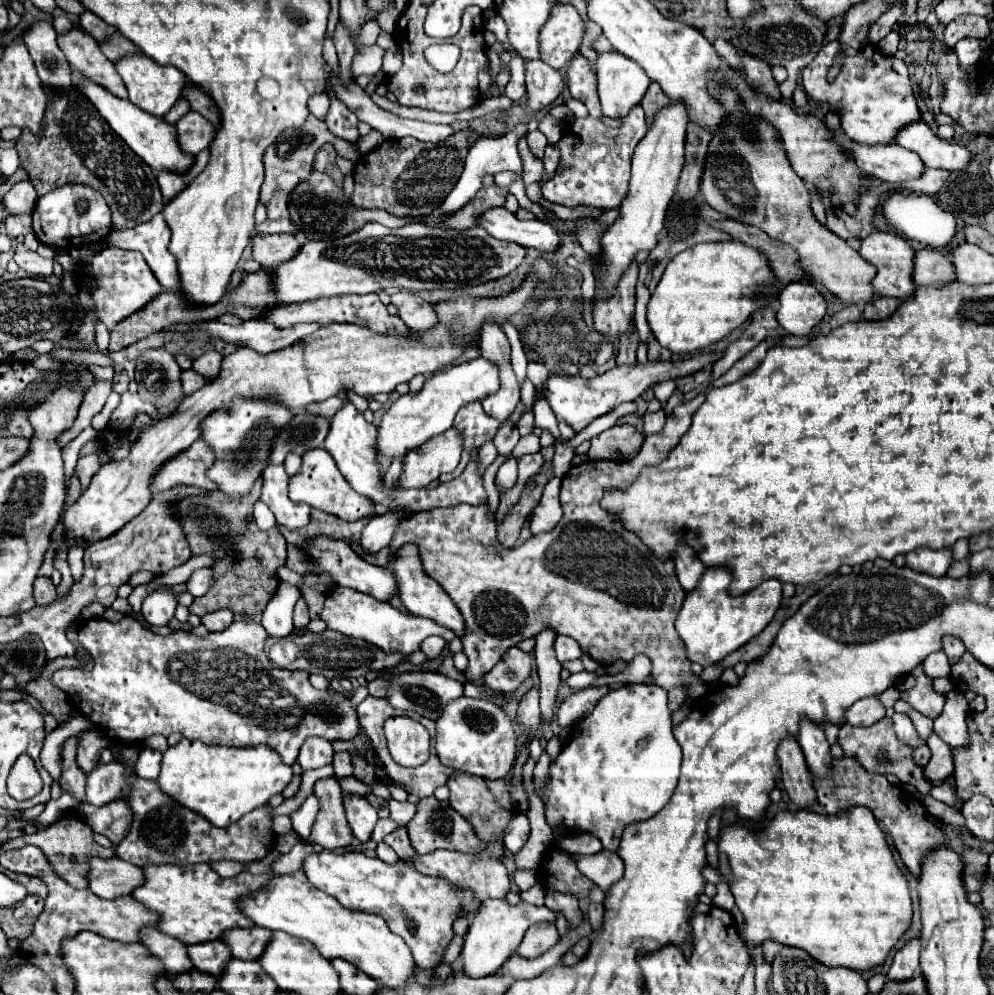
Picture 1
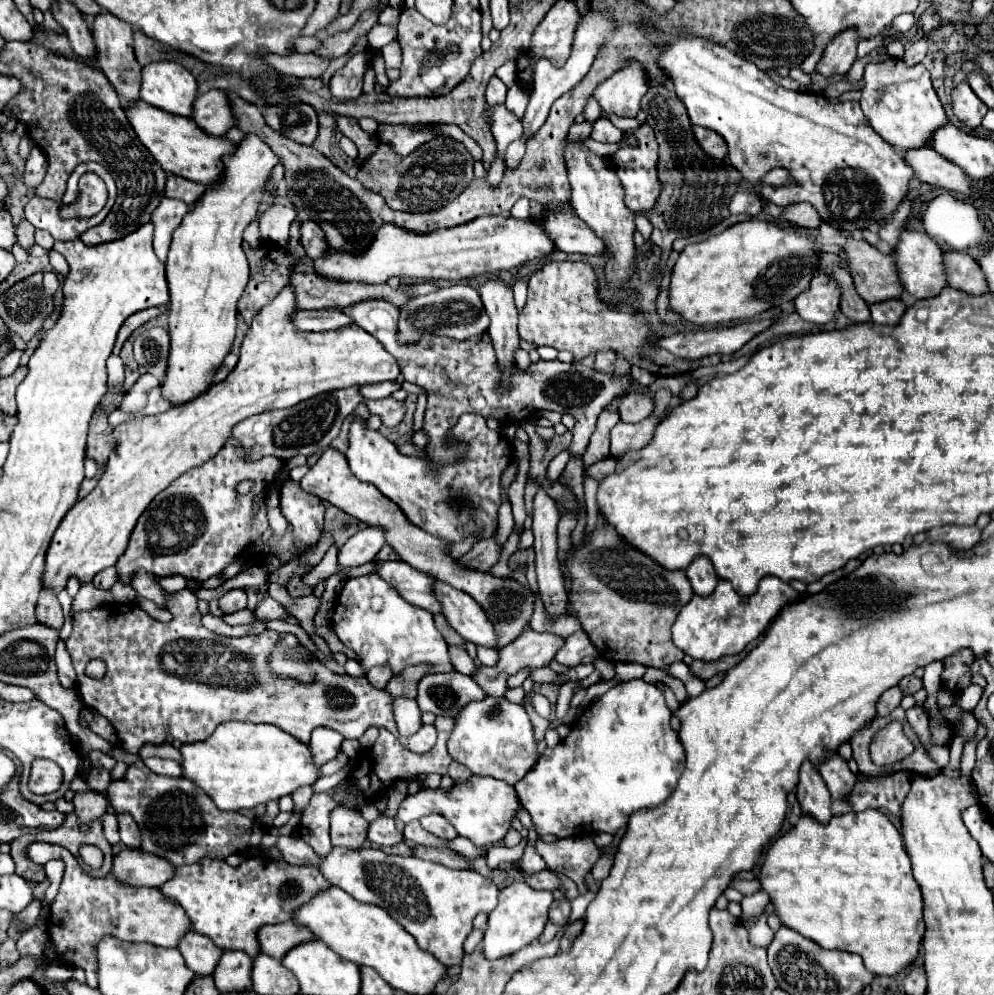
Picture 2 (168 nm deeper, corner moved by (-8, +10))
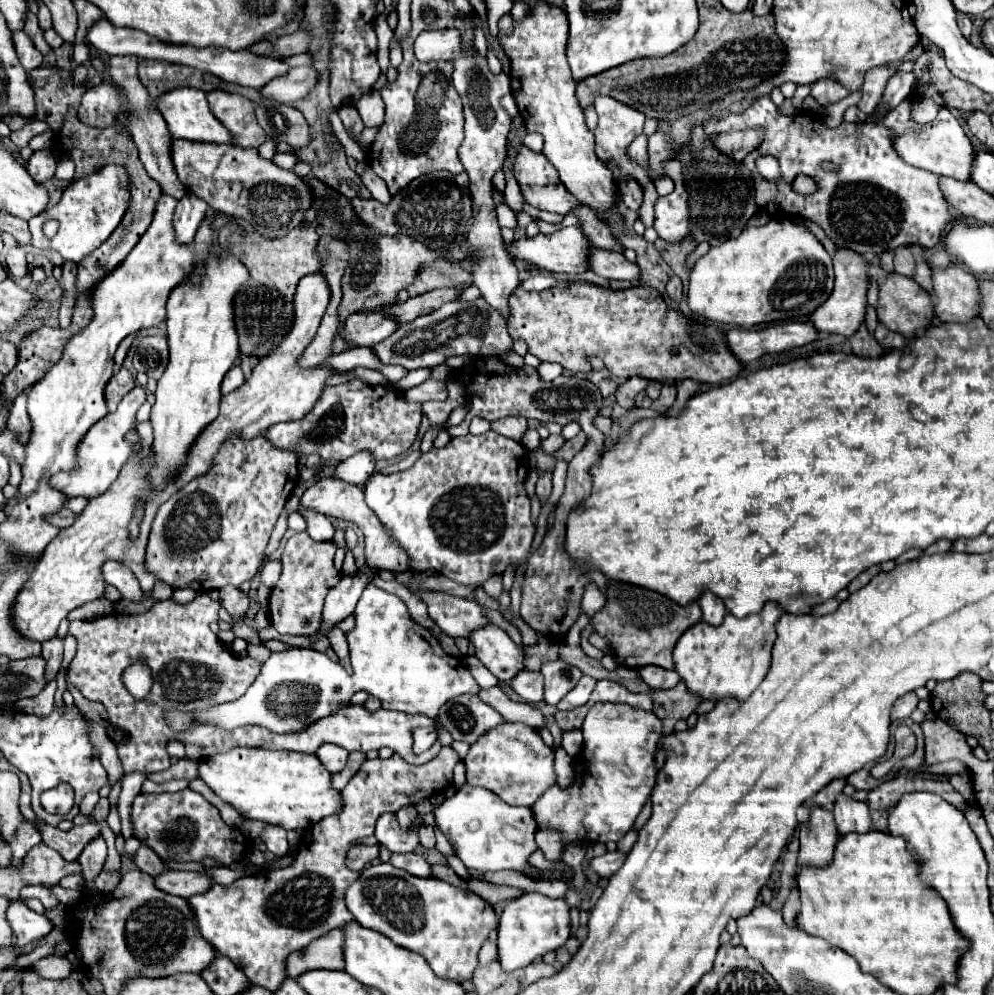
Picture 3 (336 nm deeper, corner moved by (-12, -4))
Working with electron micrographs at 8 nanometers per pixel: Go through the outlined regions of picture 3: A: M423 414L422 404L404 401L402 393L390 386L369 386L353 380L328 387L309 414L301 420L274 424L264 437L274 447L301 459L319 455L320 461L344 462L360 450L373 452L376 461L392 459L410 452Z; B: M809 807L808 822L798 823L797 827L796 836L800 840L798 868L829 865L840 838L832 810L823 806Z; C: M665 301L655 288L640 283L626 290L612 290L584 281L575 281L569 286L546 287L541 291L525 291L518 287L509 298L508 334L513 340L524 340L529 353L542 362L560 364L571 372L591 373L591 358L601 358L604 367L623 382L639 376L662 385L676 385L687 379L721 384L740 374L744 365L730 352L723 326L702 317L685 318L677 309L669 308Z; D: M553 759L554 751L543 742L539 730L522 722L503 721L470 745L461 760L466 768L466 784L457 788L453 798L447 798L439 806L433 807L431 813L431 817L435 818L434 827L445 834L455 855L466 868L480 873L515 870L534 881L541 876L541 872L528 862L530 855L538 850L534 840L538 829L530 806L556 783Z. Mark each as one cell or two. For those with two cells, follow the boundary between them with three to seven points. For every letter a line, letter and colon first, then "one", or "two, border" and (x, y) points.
A: one
B: one
C: one
D: two, border (466, 783), (490, 789), (511, 805), (529, 807)

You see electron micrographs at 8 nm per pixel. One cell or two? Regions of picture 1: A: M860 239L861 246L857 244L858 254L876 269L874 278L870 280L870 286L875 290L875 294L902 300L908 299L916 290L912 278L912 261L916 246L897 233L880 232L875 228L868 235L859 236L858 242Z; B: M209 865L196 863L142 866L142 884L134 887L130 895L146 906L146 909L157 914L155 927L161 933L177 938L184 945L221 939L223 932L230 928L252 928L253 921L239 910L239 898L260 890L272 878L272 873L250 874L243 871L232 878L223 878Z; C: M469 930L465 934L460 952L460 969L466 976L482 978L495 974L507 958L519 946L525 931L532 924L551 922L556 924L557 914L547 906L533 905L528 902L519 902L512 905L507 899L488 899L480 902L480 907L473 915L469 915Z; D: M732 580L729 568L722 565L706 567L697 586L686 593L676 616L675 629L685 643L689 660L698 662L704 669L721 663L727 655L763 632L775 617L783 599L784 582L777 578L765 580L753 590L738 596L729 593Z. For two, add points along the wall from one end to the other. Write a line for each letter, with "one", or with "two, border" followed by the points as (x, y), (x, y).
A: one
B: one
C: one
D: one

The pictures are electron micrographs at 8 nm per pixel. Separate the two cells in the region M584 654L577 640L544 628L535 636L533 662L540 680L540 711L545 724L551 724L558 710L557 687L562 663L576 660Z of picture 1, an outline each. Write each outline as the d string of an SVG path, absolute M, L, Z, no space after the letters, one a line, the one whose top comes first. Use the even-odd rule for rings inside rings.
M544 628L535 636L533 662L536 663L540 680L540 711L545 724L551 724L558 710L557 687L561 683L559 677L562 662L556 658L554 639L558 634L552 629Z
M558 634L554 639L554 649L557 660L562 663L576 660L584 654L581 651L577 640L561 634Z

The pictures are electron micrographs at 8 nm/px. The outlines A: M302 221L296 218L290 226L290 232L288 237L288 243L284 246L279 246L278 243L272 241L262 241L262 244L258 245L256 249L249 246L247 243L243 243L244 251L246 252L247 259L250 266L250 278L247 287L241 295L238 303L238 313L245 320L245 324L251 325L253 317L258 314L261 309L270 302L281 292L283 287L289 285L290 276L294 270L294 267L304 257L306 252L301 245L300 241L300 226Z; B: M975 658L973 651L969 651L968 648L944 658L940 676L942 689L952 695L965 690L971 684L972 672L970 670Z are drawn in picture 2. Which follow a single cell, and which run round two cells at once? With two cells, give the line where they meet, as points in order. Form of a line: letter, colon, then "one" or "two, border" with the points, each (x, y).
A: one
B: one

